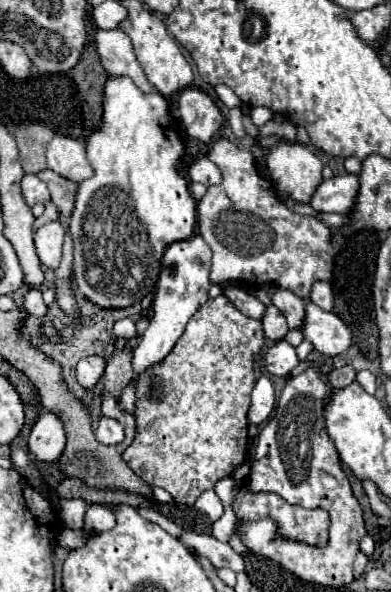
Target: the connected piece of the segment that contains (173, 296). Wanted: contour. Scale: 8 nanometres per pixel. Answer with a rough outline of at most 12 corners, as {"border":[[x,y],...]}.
{"border":[[167,246],[135,376],[173,350],[209,298],[211,248]]}

